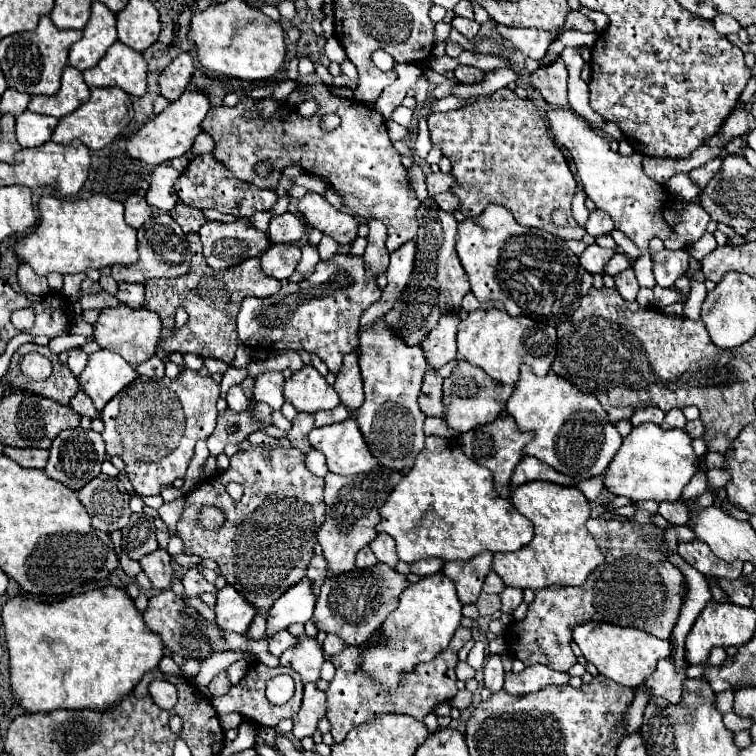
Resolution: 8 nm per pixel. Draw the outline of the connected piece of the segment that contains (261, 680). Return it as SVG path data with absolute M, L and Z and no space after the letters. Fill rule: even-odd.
M256 661L256 663L250 665L250 669L248 669L244 681L240 681L238 685L234 685L228 695L214 697L210 703L212 703L212 707L216 709L218 715L236 711L236 713L240 713L242 717L246 717L248 721L254 721L254 723L258 723L258 725L262 725L262 727L276 727L276 725L280 723L280 719L284 719L284 717L294 717L294 715L298 713L300 703L302 703L302 687L304 687L304 683L302 683L300 675L298 675L294 669L288 669L288 667L282 667L282 665L276 667L276 669L270 669L270 667L266 667L264 663ZM280 673L286 673L286 675L294 677L294 681L296 681L296 693L294 693L292 701L288 701L288 703L284 703L284 705L272 705L272 703L266 699L266 693L264 693L264 691L266 691L266 683L268 683L272 677L280 675Z

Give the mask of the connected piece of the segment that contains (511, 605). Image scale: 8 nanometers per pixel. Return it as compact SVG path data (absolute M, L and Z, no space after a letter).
M506 587L502 593L502 613L514 613L516 607L522 603L522 591L516 589L516 587Z

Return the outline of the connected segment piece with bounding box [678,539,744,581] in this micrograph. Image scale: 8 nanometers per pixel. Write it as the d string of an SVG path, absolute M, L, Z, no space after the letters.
M690 541L690 543L680 543L678 545L678 555L690 563L692 567L696 567L702 575L706 577L718 577L718 579L738 579L742 575L742 561L732 561L726 563L720 557L716 557L708 545L704 545L702 541Z

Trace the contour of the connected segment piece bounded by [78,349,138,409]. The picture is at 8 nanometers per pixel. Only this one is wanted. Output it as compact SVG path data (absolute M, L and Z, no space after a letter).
M112 351L92 353L86 369L78 377L80 389L94 401L96 409L102 409L116 393L130 385L138 377L136 369Z

